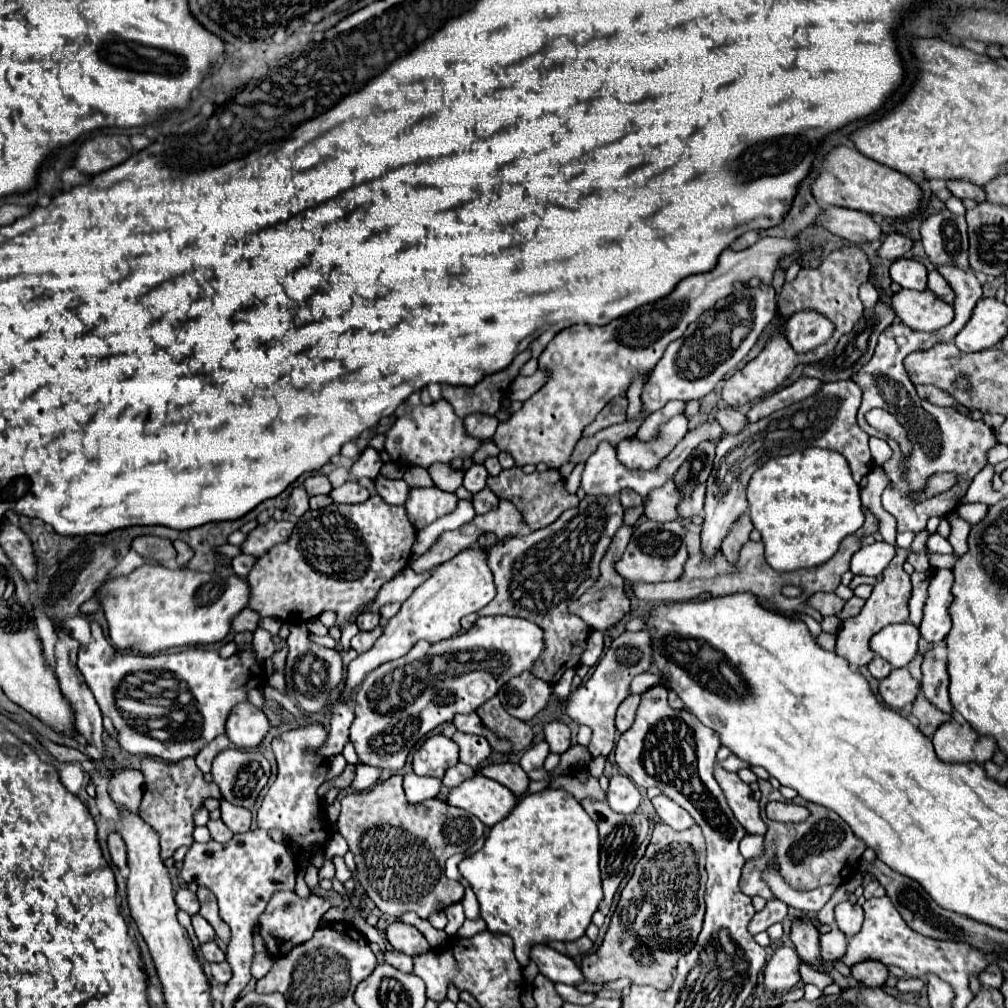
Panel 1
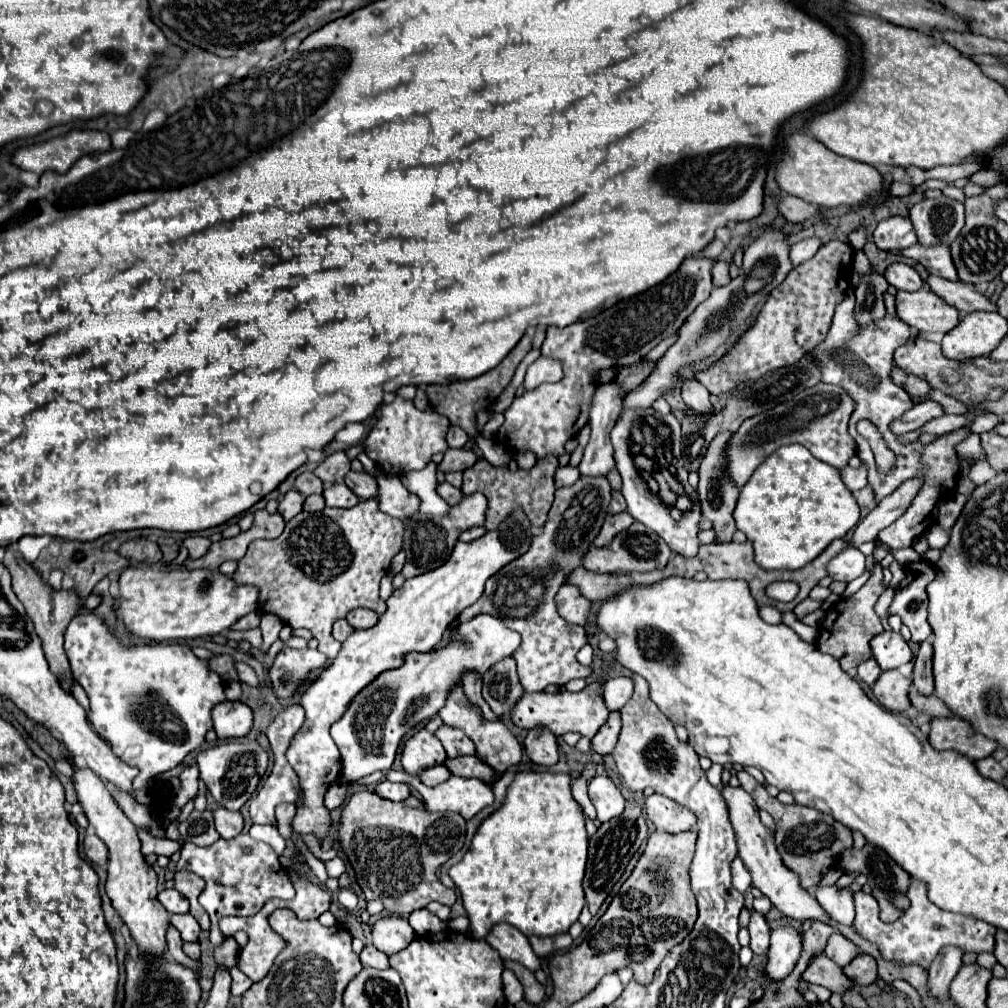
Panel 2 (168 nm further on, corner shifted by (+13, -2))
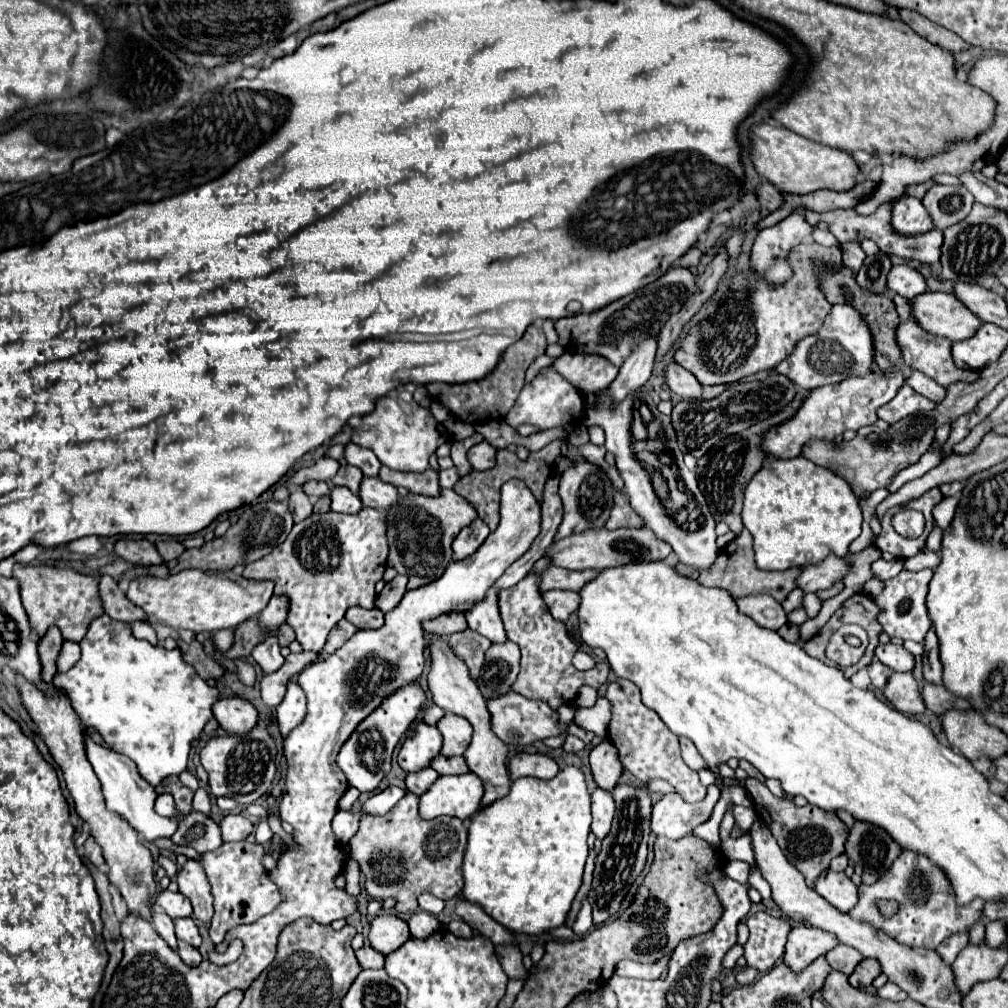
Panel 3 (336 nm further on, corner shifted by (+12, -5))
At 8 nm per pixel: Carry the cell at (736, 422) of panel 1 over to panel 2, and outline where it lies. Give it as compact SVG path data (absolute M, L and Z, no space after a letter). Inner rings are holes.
M687 380L681 388L681 396L685 400L685 404L697 412L697 414L703 414L703 416L713 416L713 406L709 402L709 392L703 384L699 384L697 380Z

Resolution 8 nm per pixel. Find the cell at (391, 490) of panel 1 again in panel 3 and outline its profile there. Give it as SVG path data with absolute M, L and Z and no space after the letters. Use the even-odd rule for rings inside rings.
M344 465L338 469L338 473L334 475L332 479L332 485L344 485L348 487L352 493L358 493L358 487L360 487L360 481L362 481L362 471L358 467L352 467L352 465Z

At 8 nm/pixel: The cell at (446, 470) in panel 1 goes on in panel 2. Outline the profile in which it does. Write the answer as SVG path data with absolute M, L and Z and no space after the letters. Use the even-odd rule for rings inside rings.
M447 450L443 462L437 466L437 470L441 470L443 474L451 472L451 470L467 470L477 462L477 456L471 450Z

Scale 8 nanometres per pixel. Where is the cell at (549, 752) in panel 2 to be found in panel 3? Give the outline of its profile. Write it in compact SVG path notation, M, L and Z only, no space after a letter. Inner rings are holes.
M516 753L508 761L508 773L510 779L520 779L520 777L536 777L536 779L552 779L558 773L558 765L552 757L548 755L528 755L528 753Z

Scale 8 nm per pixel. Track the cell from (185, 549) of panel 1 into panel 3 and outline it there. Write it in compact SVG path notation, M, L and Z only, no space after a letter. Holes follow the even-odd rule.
M158 541L156 547L158 547L158 553L162 555L164 562L176 559L186 549L180 541Z

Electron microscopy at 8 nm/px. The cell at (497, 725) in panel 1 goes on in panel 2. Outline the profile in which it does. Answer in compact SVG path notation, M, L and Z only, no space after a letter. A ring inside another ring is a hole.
M473 672L463 674L463 692L469 698L469 702L483 712L483 716L487 720L499 720L499 716L489 708L489 704L485 704L483 696L481 696L481 678L477 674L473 674Z

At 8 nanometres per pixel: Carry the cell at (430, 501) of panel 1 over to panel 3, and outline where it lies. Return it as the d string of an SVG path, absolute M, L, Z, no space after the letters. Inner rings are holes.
M364 477L360 483L358 497L364 507L372 507L378 511L386 511L392 503L398 501L396 487L384 483L380 477Z

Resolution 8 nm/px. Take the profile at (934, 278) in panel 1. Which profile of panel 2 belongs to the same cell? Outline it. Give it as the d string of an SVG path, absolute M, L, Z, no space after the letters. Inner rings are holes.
M929 276L925 282L931 288L931 292L935 292L947 304L955 306L961 316L975 312L975 310L995 310L995 304L989 298L985 298L983 294L979 294L969 284L951 282L951 280L937 278L937 276Z

